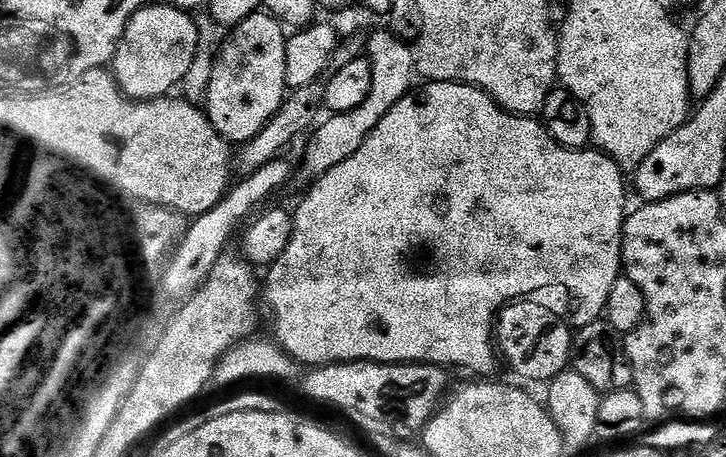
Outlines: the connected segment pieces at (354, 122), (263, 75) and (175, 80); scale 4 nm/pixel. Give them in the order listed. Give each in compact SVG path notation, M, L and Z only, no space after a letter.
M390 30L376 32L366 40L366 52L372 62L372 77L370 78L370 94L366 94L366 102L349 112L338 112L321 119L315 125L311 133L312 141L308 144L308 149L304 152L304 165L298 168L298 176L307 182L315 182L330 170L334 170L346 158L358 154L362 150L362 142L370 138L374 126L394 106L403 96L409 95L413 91L414 83L414 52L404 41L399 40Z
M261 10L229 32L212 68L204 109L221 137L232 144L252 140L283 104L286 80L287 33L271 13Z
M170 2L149 3L132 15L112 63L113 76L128 99L163 99L189 74L200 48L200 32L191 16Z

